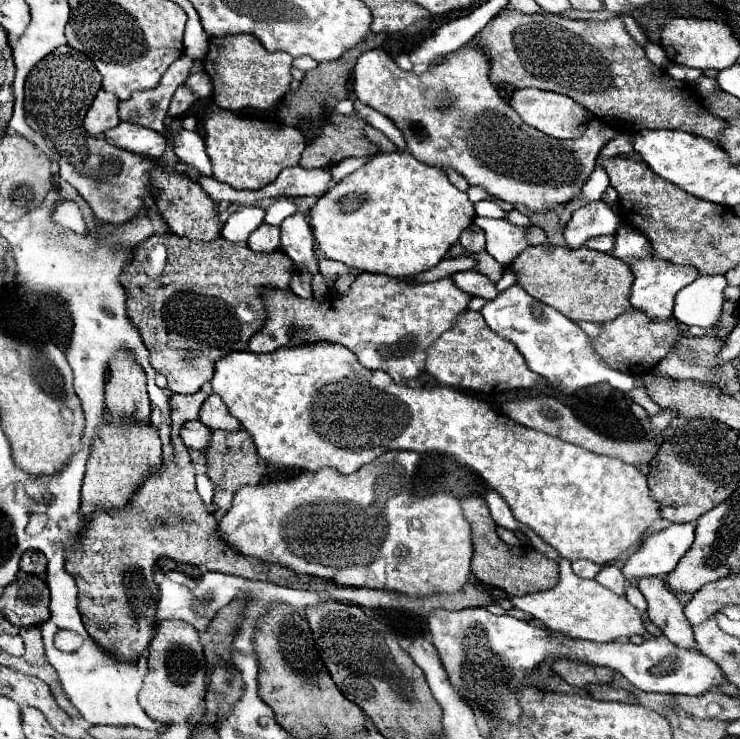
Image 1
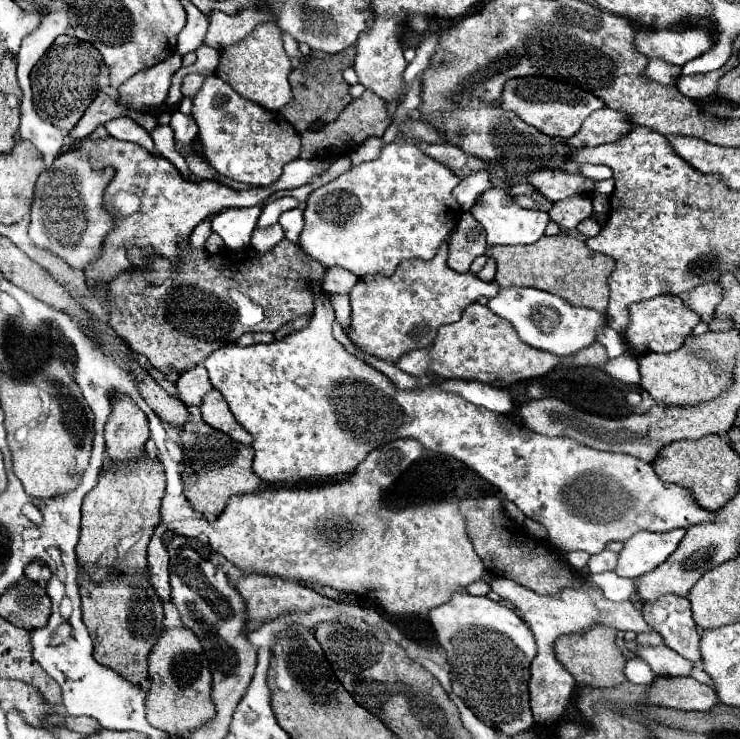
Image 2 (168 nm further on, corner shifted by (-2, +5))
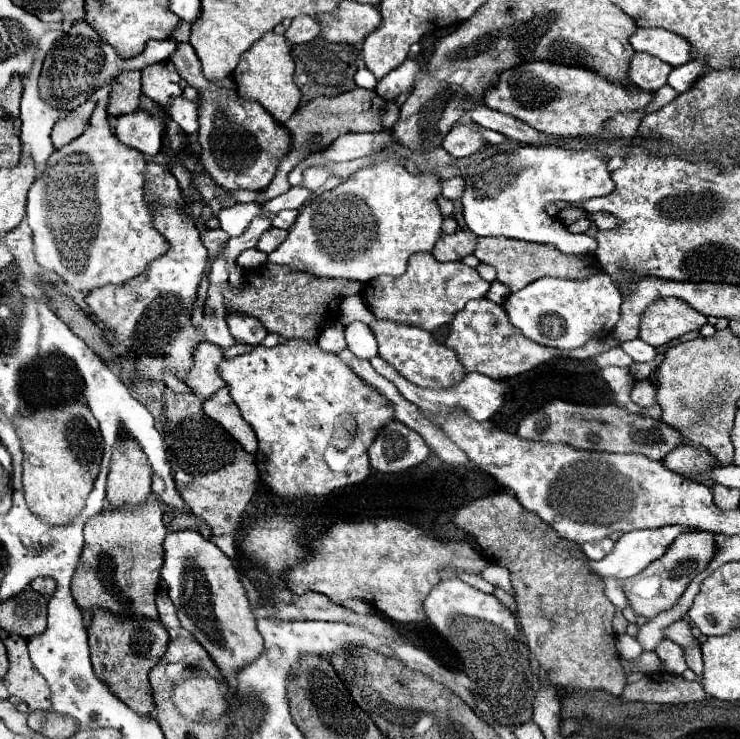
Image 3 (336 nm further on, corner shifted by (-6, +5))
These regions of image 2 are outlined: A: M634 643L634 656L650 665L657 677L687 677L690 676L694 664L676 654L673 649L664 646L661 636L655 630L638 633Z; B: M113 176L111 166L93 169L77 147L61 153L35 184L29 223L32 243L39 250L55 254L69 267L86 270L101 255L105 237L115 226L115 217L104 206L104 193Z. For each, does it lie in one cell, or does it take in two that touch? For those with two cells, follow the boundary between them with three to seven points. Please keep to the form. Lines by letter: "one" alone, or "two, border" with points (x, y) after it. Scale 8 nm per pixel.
A: two, border (635, 644), (649, 645), (663, 646)
B: one

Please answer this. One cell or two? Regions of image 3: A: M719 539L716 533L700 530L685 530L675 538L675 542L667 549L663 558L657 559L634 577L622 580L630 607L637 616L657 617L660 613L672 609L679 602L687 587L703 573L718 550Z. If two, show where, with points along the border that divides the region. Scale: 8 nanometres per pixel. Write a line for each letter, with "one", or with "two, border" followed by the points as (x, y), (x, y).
A: one

